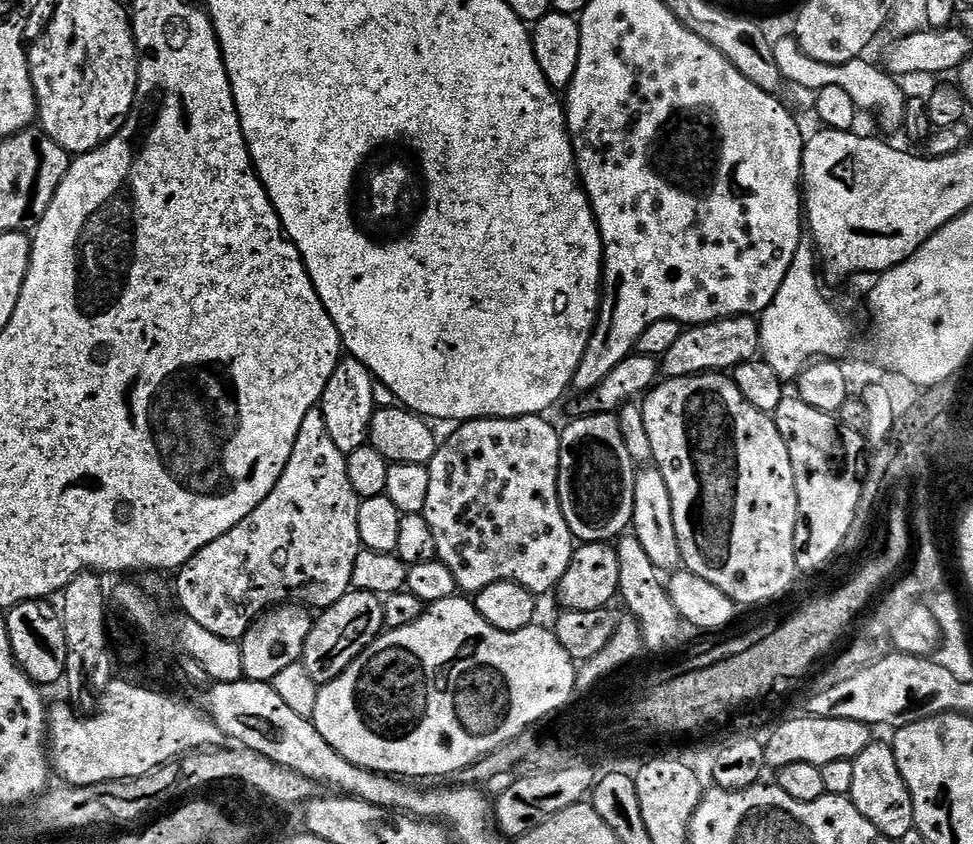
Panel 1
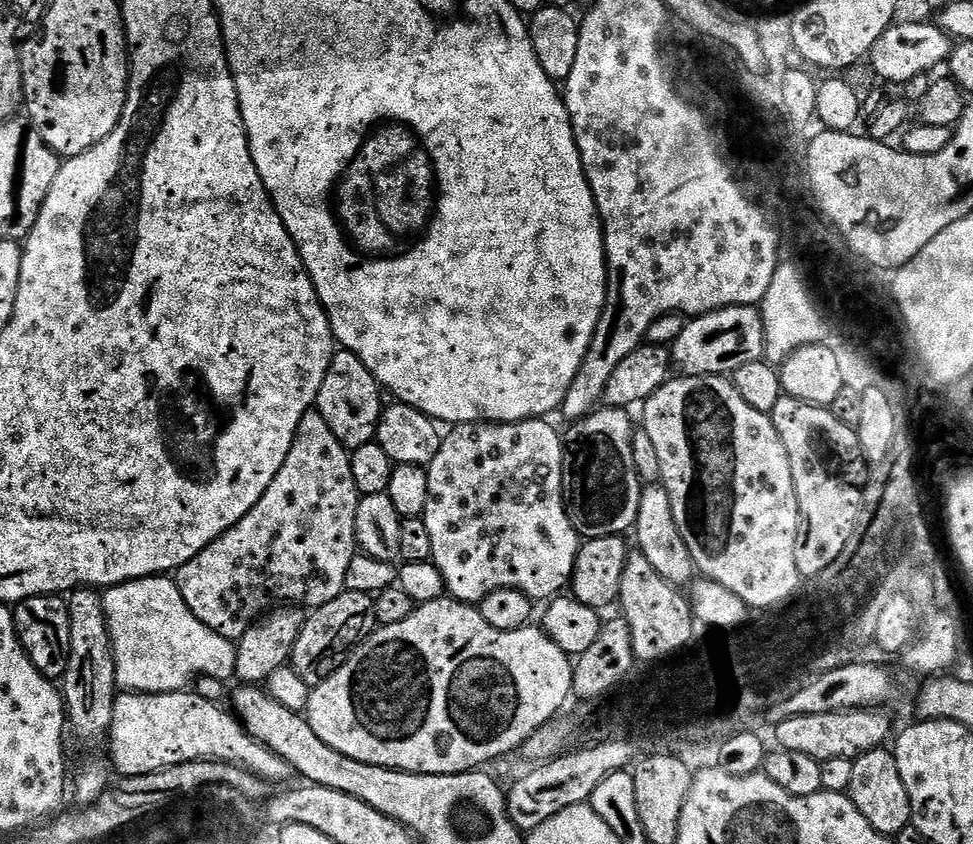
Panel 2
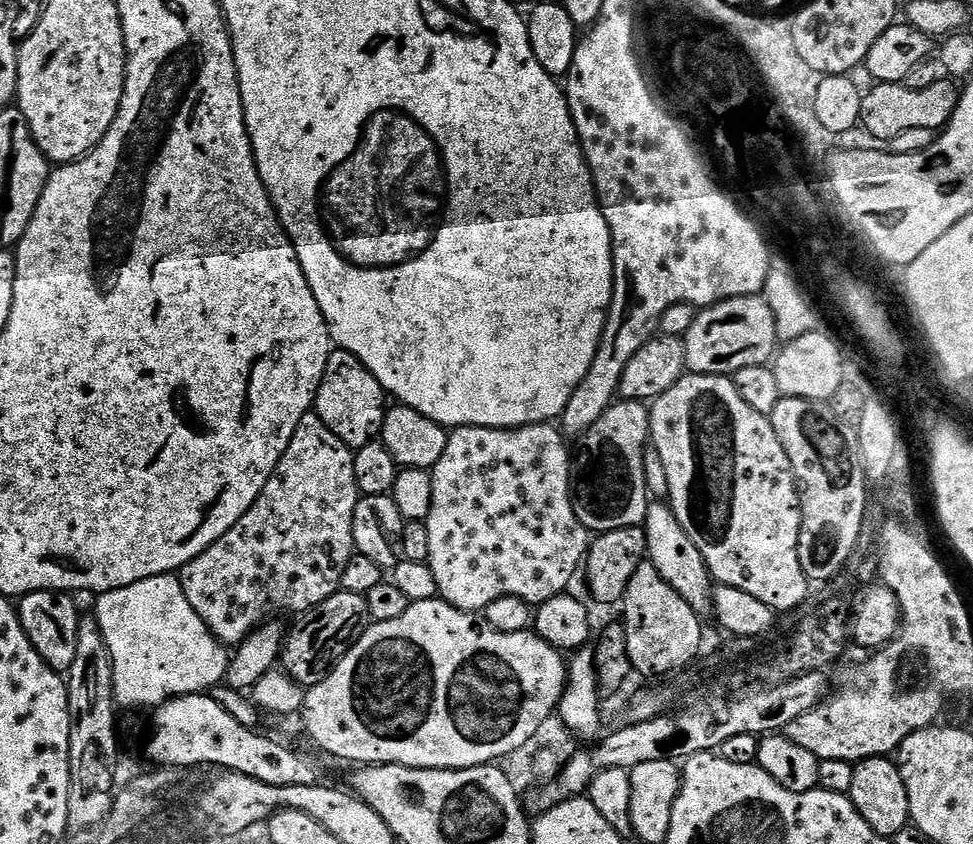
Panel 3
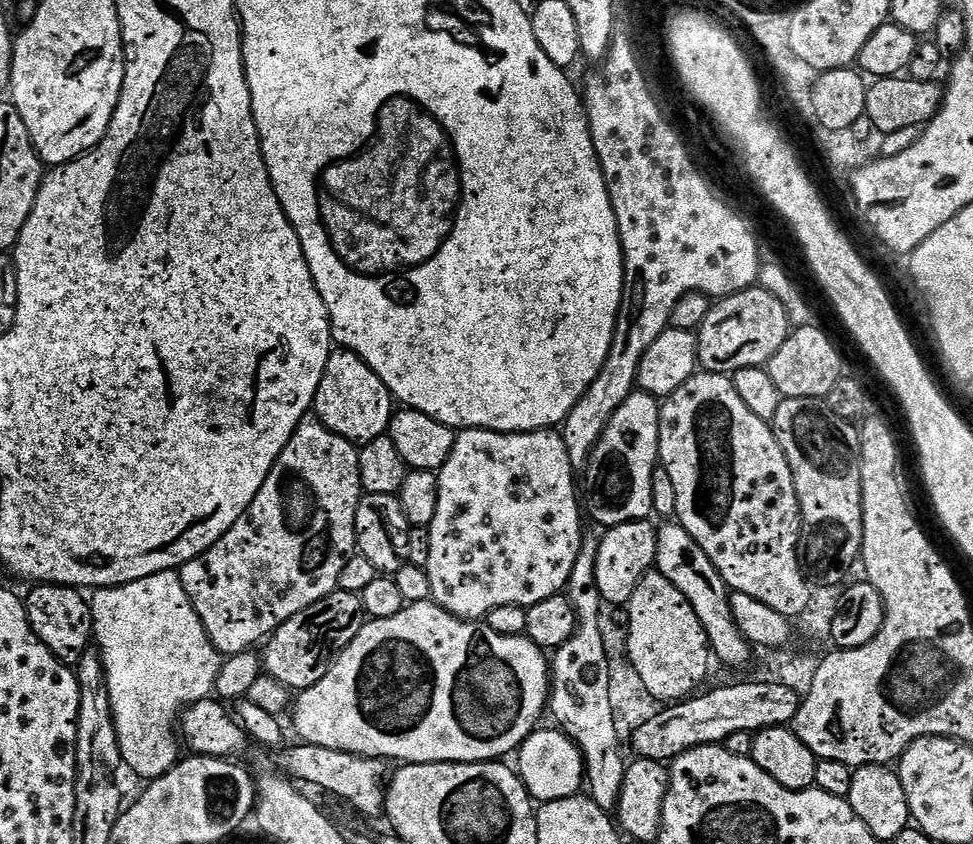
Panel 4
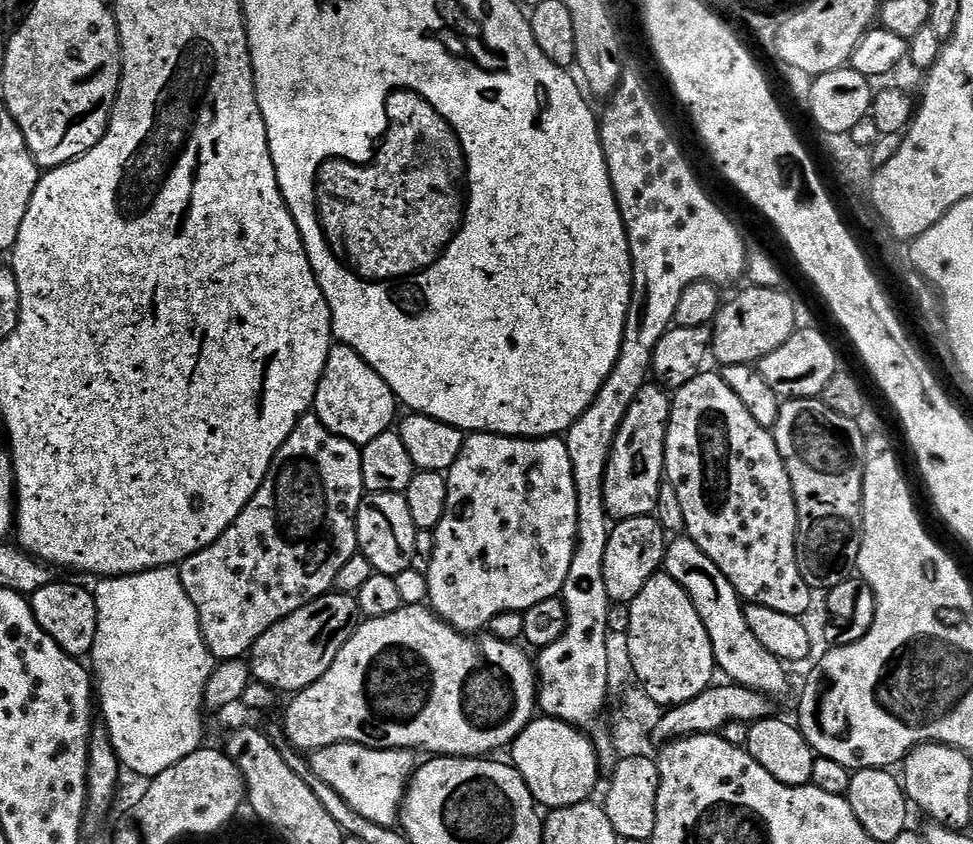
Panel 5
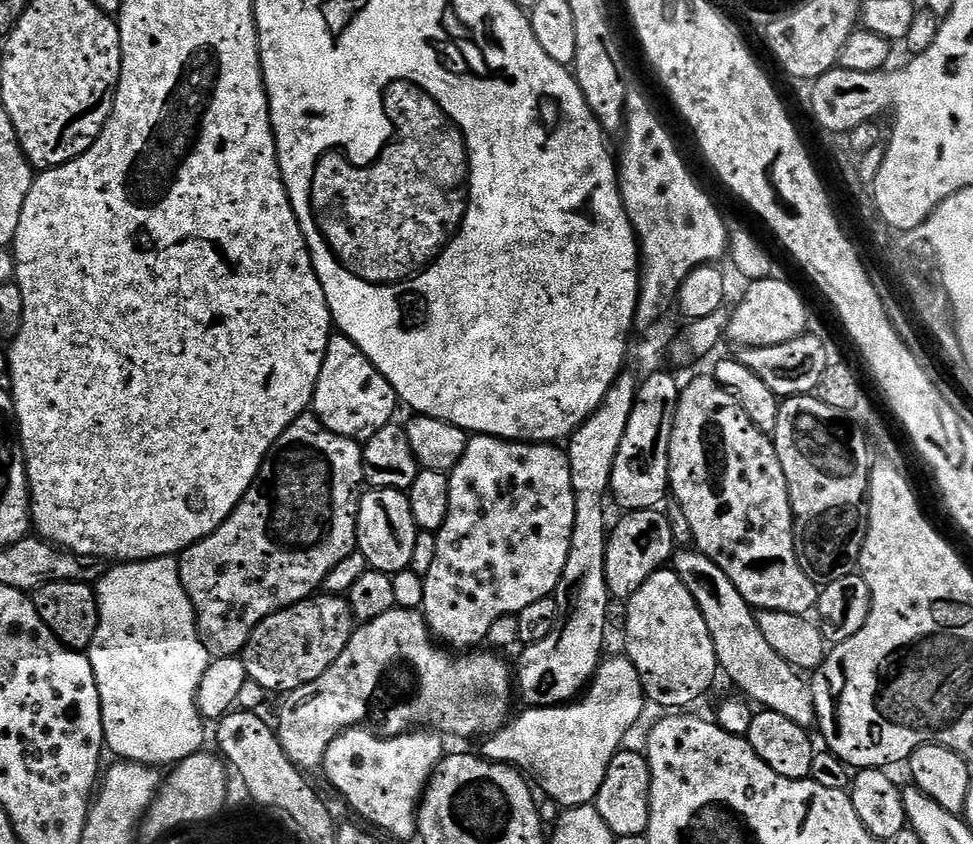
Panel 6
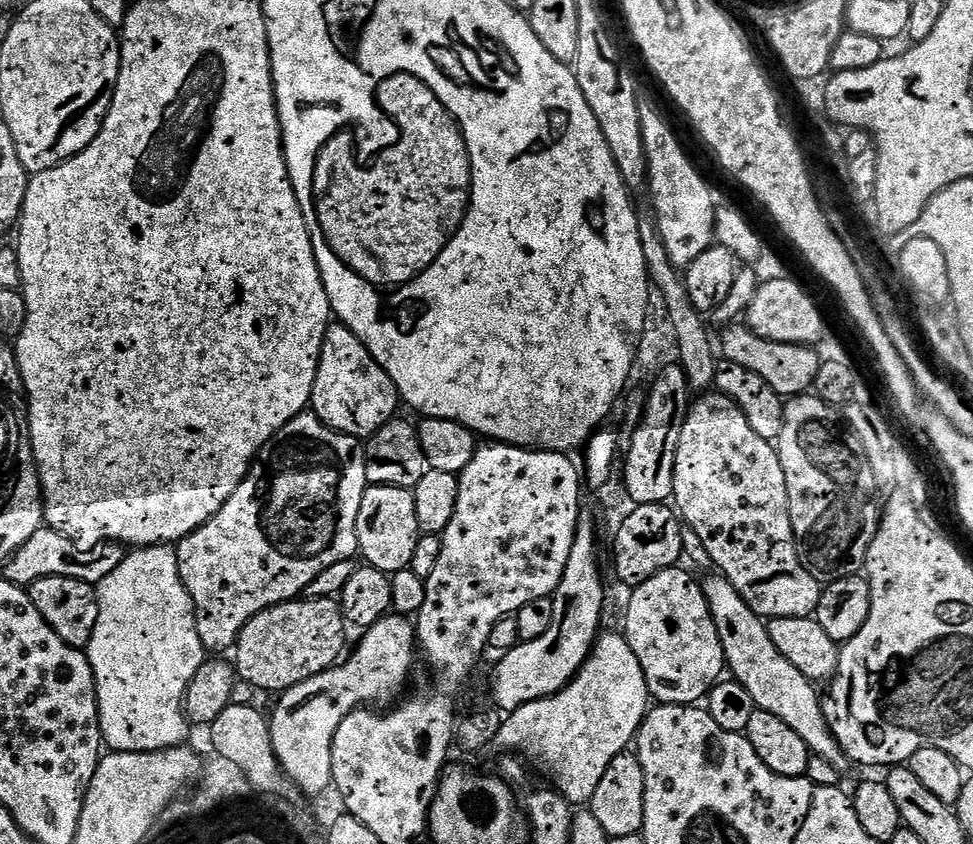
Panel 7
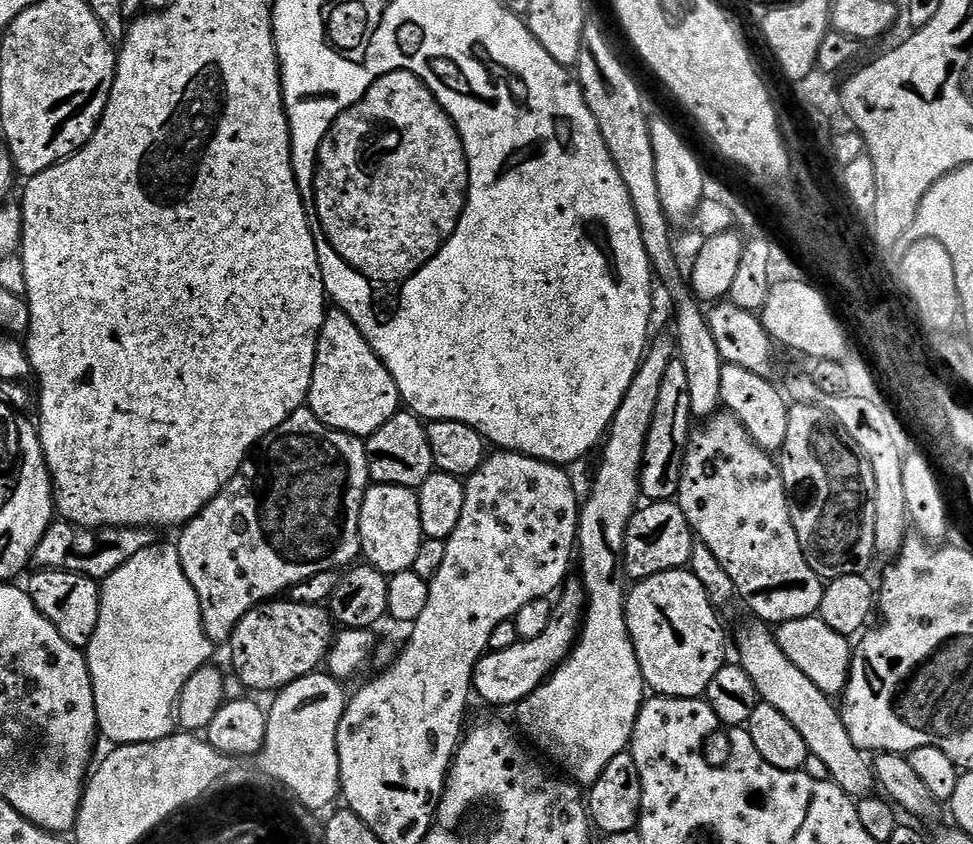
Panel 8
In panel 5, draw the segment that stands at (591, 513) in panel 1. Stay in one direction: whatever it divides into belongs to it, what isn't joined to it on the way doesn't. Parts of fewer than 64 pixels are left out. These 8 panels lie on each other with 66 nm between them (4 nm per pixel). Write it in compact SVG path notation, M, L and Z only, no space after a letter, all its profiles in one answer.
M649 382L638 390L638 398L630 410L626 410L626 418L622 418L622 426L618 426L604 471L604 506L609 517L621 521L655 513L658 490L666 480L664 451L671 409L671 395L659 383Z

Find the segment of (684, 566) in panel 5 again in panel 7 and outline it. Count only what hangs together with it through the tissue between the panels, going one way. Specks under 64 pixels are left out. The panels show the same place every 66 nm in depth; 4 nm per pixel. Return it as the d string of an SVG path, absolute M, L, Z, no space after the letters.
M719 574L708 575L712 576L702 580L704 597L714 618L718 638L722 642L724 663L731 679L750 692L759 711L774 714L774 718L782 718L782 722L786 722L790 730L796 731L802 737L802 742L806 742L809 753L825 756L835 768L847 769L850 761L838 746L826 722L821 693L816 693L817 685L807 680L802 670L798 670L798 666L778 654L778 646L770 642L767 623L757 612L750 610L750 606L746 606L732 583Z

